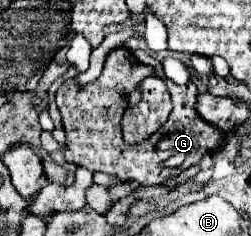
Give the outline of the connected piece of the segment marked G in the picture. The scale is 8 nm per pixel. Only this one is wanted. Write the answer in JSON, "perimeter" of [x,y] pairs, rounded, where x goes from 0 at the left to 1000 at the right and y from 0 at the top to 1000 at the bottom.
{"perimeter":[[[462,203],[430,229],[422,246],[422,271],[414,271],[414,297],[398,314],[390,339],[343,356],[335,373],[311,373],[303,339],[279,331],[263,339],[239,381],[223,390],[223,441],[239,458],[239,483],[247,483],[247,525],[255,525],[255,551],[263,551],[263,619],[239,627],[239,610],[207,585],[199,559],[167,559],[167,627],[183,627],[191,644],[223,644],[223,636],[247,636],[263,678],[295,686],[303,703],[335,703],[351,712],[359,729],[422,729],[422,737],[462,737],[486,771],[510,771],[510,763],[534,763],[550,771],[558,788],[629,788],[629,780],[653,780],[661,763],[709,746],[725,720],[773,703],[797,686],[797,669],[829,644],[861,644],[884,602],[892,602],[892,559],[861,551],[853,534],[829,534],[797,492],[781,492],[781,364],[765,347],[733,356],[733,364],[709,364],[693,356],[685,339],[661,335],[657,356],[677,407],[685,407],[685,483],[669,500],[669,517],[629,551],[614,559],[590,593],[574,593],[566,610],[502,610],[494,585],[486,585],[486,483],[502,466],[502,432],[510,432],[510,398],[526,390],[526,373],[558,347],[558,331],[582,331],[582,322],[606,322],[606,288],[574,280],[574,271],[550,271],[534,254],[534,237],[502,212],[502,203]]]}

